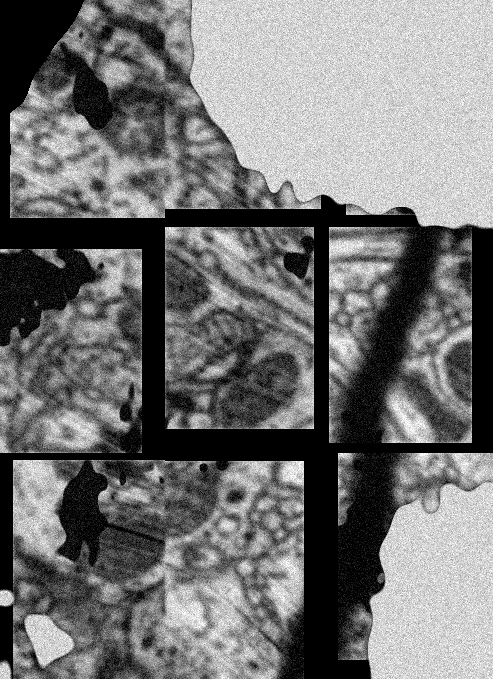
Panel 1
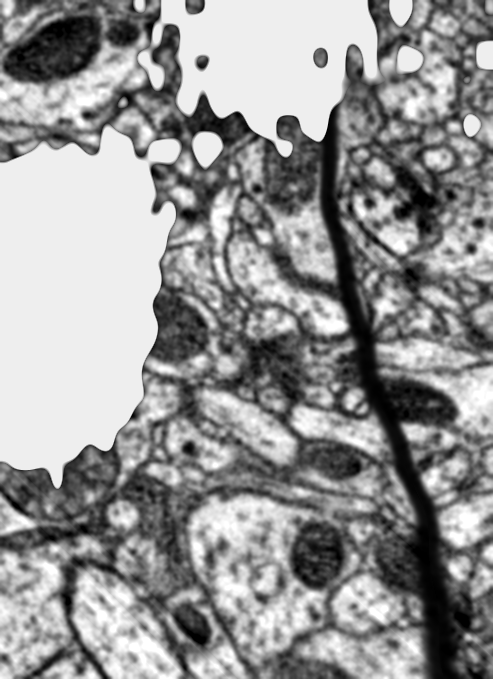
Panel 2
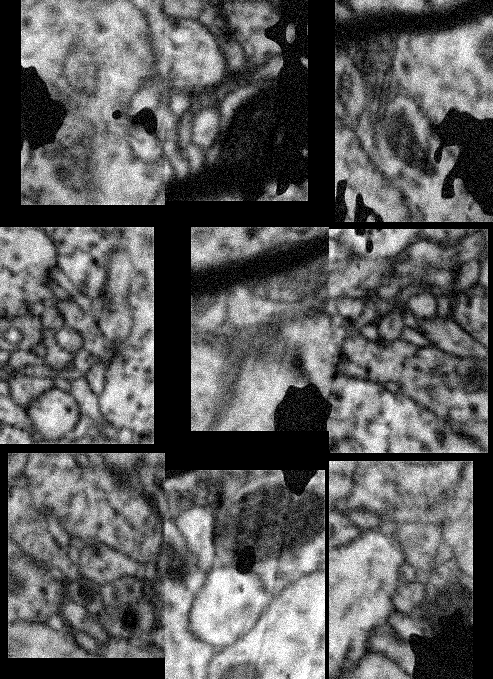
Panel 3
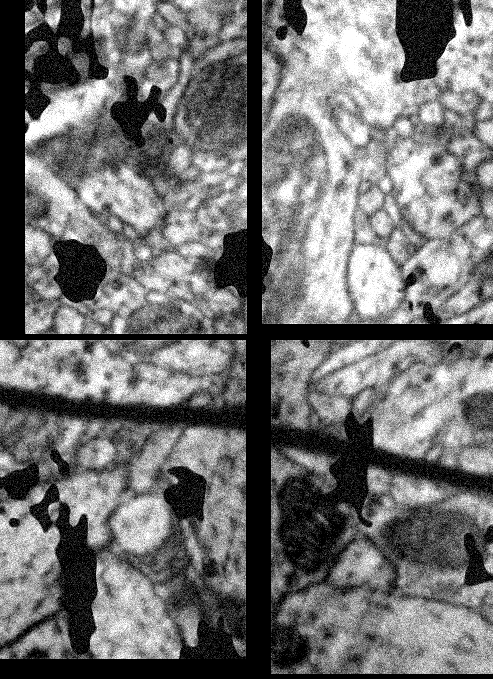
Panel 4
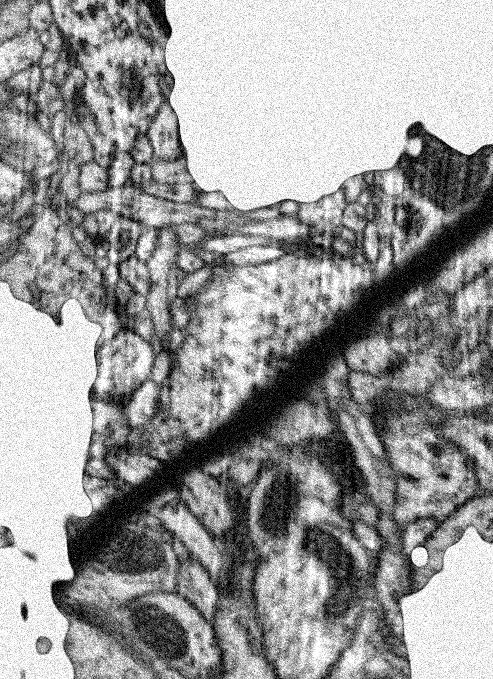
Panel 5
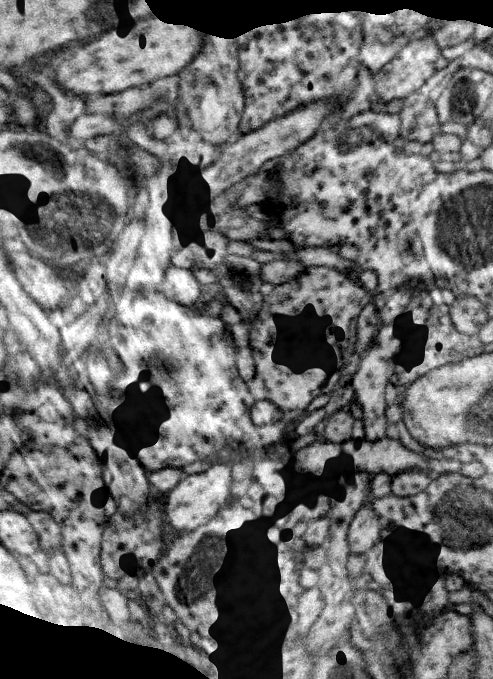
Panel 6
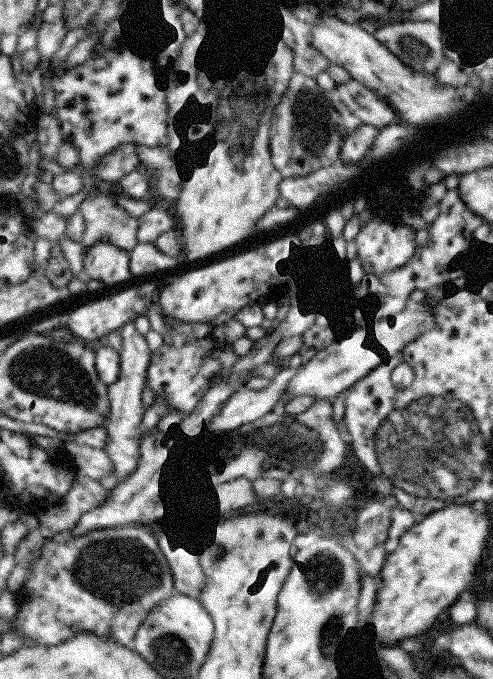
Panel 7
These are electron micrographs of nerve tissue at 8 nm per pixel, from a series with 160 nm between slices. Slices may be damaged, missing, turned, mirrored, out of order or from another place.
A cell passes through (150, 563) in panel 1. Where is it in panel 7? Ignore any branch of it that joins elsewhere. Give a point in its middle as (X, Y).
(306, 131)

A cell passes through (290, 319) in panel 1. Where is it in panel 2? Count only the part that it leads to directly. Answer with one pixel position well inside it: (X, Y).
(174, 335)

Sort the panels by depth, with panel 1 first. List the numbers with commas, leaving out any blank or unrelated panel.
1, 4, 2, 3, 7, 5, 6

